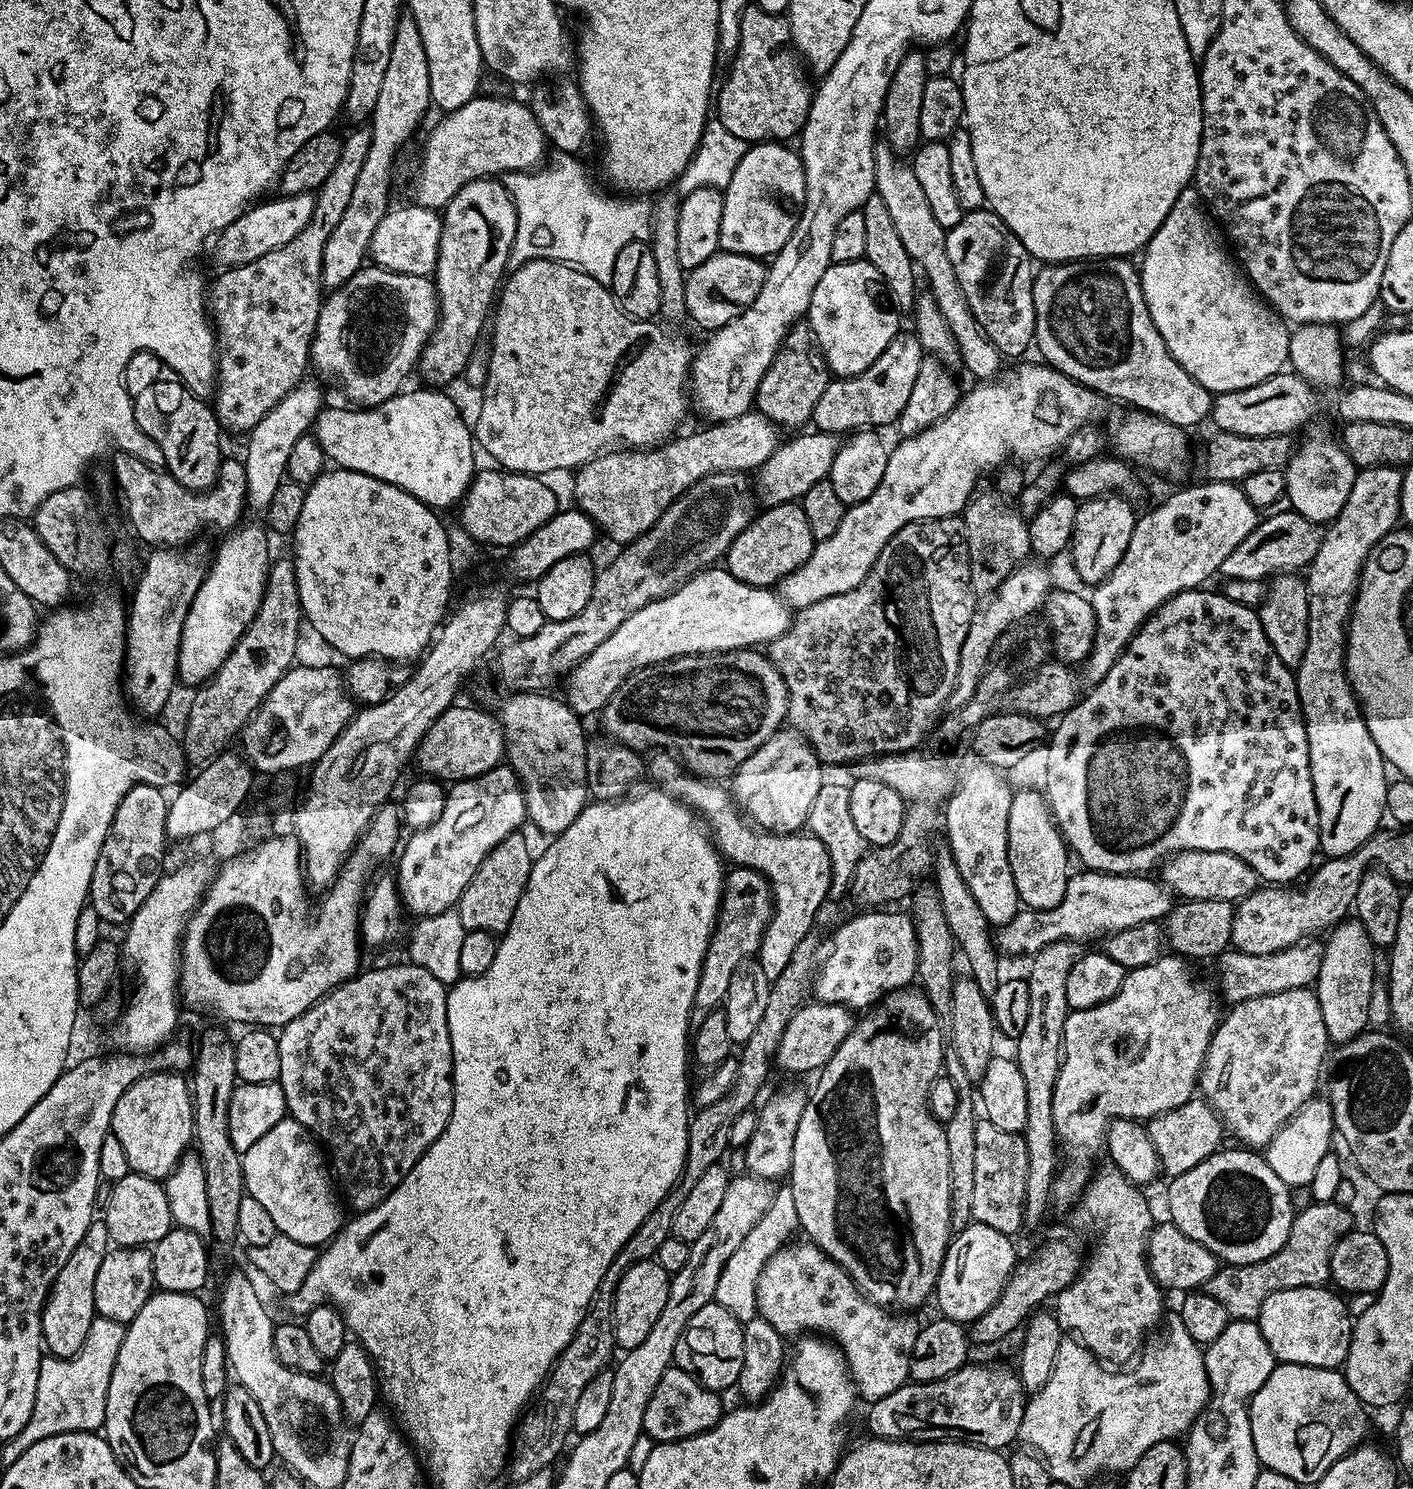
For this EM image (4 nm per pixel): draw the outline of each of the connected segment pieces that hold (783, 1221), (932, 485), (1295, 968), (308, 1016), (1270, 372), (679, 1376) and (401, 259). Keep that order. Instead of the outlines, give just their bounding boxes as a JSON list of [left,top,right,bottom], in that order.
[[716,1187,800,1322],[778,362,1105,609],[1218,938,1324,1005],[278,963,452,1214],[1138,186,1290,394],[643,1366,726,1444],[368,202,443,277]]

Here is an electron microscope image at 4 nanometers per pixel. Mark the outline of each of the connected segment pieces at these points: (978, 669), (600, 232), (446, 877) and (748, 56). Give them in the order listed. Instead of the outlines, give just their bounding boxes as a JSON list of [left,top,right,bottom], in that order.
[[947,566,1053,709],[503,151,652,286],[394,763,528,918],[714,2,814,142]]

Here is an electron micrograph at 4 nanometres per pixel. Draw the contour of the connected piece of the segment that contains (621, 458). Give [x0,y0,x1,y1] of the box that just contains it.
[575,410,782,546]

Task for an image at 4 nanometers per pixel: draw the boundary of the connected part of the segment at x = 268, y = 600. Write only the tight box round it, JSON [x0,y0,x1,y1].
[182,559,302,765]

